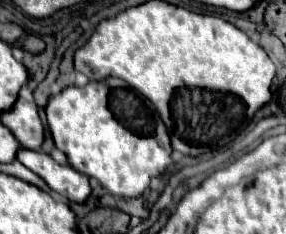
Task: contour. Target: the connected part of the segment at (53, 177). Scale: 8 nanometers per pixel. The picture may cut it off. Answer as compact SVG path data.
M19 149L17 159L27 169L31 169L33 173L37 173L55 193L65 195L73 203L85 203L87 197L91 195L89 179L85 175L81 175L79 171L75 171L69 165L55 163L53 157L49 157L47 153Z

